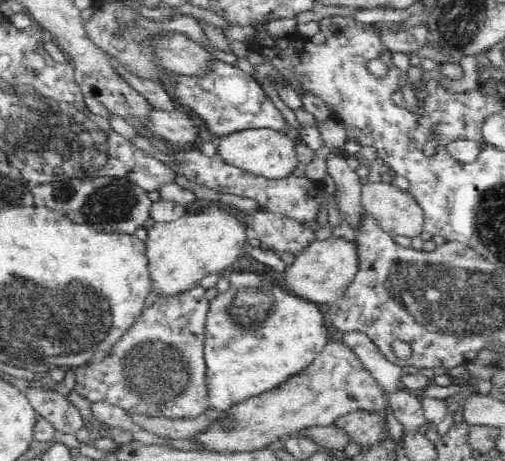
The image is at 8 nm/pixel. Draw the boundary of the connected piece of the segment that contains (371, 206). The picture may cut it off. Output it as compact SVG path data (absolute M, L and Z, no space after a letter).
M369 181L363 185L361 203L366 217L375 219L385 232L413 238L424 230L423 209L410 192L397 188L391 181Z

